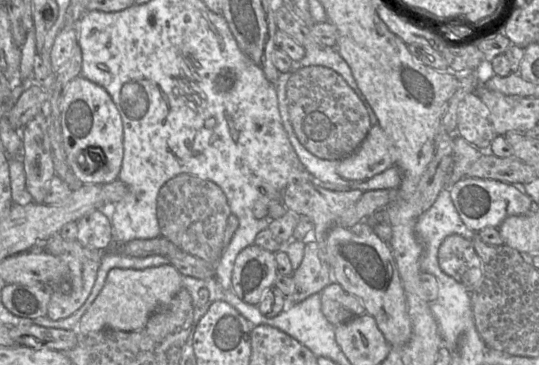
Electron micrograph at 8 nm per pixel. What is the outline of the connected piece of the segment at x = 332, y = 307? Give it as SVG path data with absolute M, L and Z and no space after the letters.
M337 282L327 285L320 294L321 311L334 326L345 323L366 313L362 302L348 294Z

